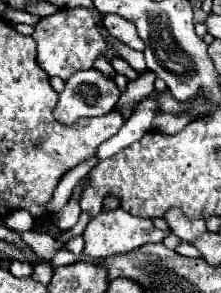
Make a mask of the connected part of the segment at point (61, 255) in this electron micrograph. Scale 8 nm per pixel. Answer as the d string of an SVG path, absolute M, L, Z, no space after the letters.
M59 249L57 251L57 255L55 255L55 259L51 261L51 267L59 267L59 265L69 265L69 263L75 263L75 261L83 261L83 259L87 259L87 255L73 255L73 253L69 253L67 249Z

